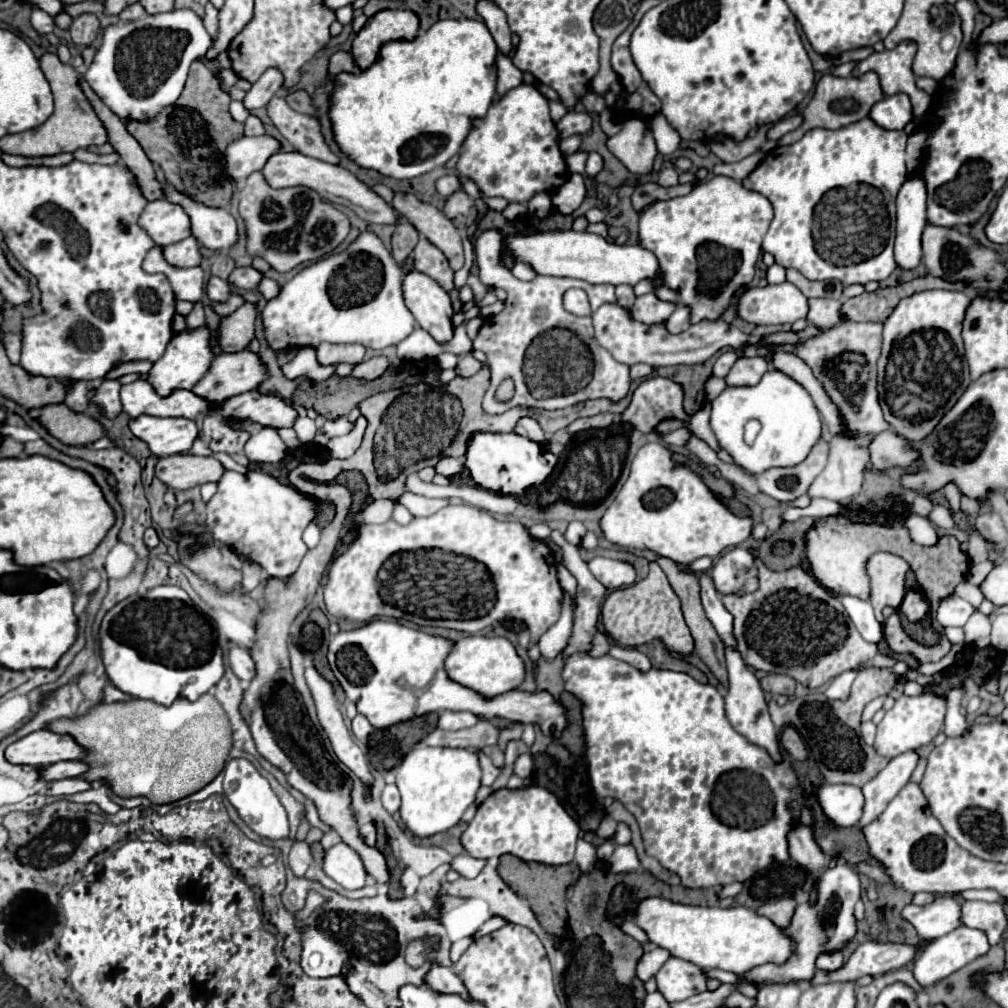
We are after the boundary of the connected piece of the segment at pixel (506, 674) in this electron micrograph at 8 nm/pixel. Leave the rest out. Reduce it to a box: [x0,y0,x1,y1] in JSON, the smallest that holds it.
[445,637,525,697]

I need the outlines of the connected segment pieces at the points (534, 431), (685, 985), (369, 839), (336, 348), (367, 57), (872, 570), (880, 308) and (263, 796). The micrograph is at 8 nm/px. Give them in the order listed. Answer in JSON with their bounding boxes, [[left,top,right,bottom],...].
[[515,417,549,447],[655,957,737,1003],[359,821,377,845],[317,343,365,365],[351,11,419,71],[867,553,909,622],[841,275,967,323],[223,759,289,839]]

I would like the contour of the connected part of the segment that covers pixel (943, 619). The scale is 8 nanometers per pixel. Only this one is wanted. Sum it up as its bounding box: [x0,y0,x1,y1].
[937,595,977,627]

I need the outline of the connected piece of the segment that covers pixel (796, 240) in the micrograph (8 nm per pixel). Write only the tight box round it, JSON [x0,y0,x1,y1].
[743,117,909,285]

